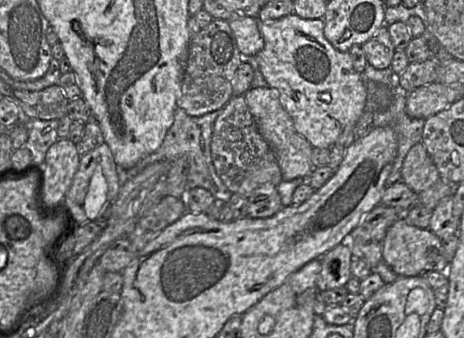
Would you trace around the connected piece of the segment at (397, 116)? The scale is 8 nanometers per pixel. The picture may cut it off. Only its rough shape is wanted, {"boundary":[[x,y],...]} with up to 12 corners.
{"boundary":[[397,86],[390,105],[373,113],[373,127],[391,127],[397,154],[386,186],[401,181],[403,161],[422,141],[425,119],[406,113]]}

